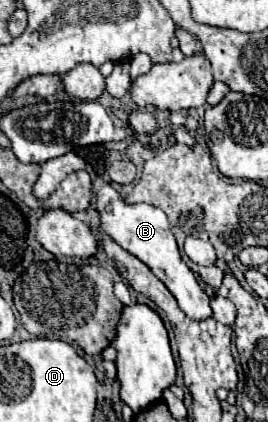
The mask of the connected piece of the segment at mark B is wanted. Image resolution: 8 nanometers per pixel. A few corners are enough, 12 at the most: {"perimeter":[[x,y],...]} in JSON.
{"perimeter":[[96,192],[100,230],[136,256],[194,320],[212,316],[166,214]]}

